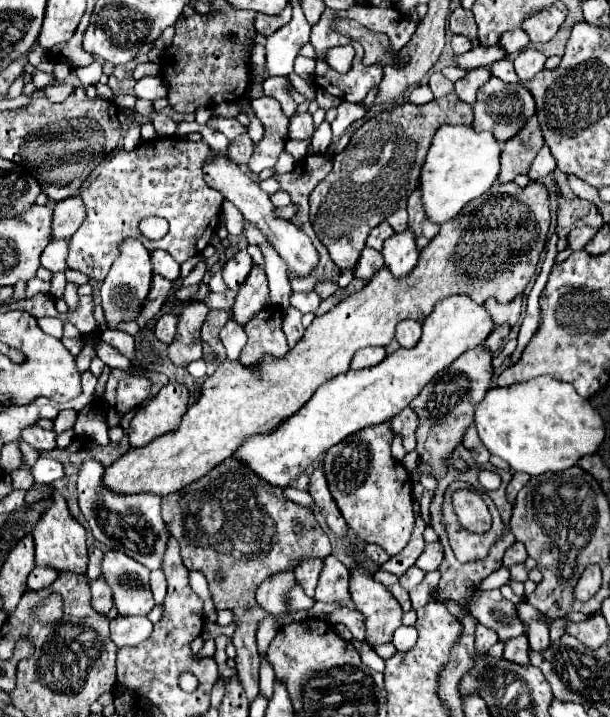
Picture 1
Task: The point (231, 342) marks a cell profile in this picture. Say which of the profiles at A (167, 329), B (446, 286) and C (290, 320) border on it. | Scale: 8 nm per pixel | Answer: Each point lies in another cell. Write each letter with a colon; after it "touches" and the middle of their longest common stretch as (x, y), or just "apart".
A: apart
B: touches (232, 361)
C: apart

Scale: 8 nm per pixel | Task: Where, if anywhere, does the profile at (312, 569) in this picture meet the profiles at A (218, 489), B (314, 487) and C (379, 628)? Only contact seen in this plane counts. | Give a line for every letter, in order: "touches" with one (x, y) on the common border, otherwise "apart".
A: touches (313, 557)
B: apart
C: apart

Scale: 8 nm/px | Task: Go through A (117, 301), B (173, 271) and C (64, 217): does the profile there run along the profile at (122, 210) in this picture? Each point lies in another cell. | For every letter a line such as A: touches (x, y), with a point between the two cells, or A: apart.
A: touches (118, 251)
B: touches (167, 253)
C: touches (83, 218)

